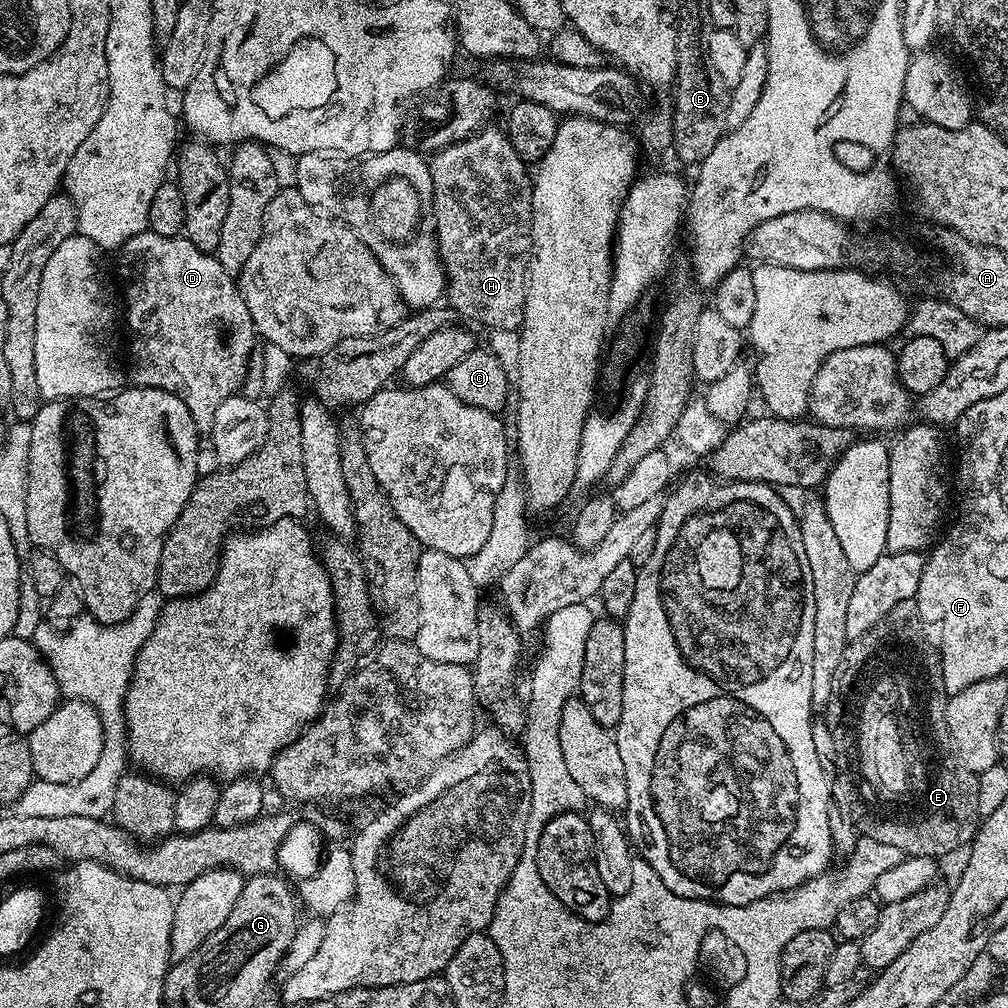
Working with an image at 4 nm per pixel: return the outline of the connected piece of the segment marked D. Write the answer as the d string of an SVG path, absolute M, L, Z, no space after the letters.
M151 230L142 234L134 234L134 238L130 238L124 243L123 248L119 249L118 256L120 256L120 272L124 275L125 280L124 300L128 303L128 332L132 335L128 340L128 348L132 351L131 383L138 388L157 388L174 394L184 403L186 410L190 410L197 425L211 425L218 406L222 406L222 402L226 402L226 398L237 395L241 391L240 383L243 382L244 371L248 368L248 351L255 344L258 344L258 333L252 327L250 310L238 291L238 284L233 273L227 272L216 261L213 253L198 250L198 246L194 246L183 235L163 236L162 234L154 234Z

